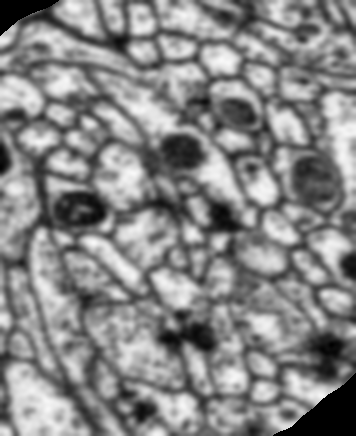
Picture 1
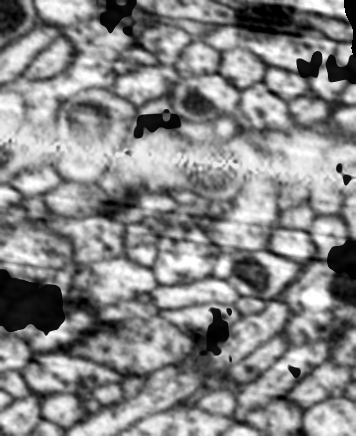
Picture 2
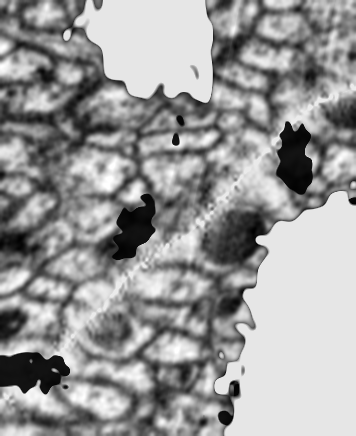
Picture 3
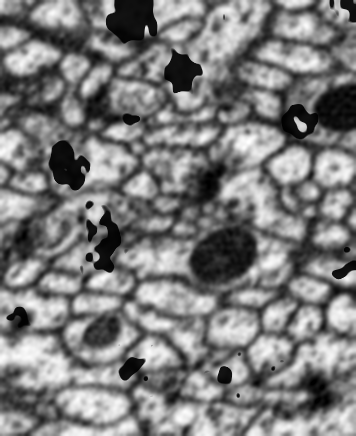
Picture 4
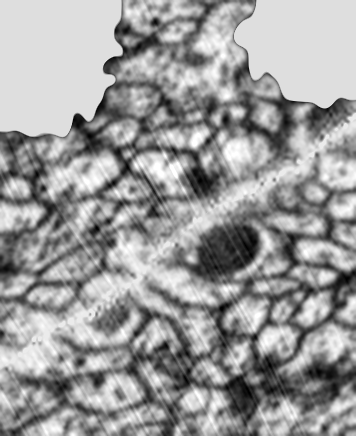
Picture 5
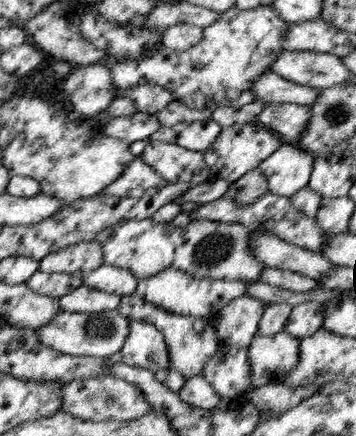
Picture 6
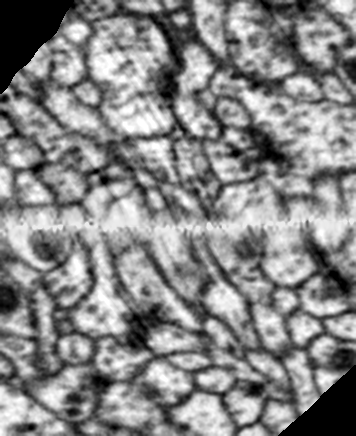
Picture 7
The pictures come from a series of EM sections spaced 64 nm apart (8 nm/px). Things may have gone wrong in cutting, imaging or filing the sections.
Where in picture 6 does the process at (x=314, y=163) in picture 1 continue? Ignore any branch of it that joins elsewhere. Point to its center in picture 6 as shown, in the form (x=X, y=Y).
(x=96, y=335)

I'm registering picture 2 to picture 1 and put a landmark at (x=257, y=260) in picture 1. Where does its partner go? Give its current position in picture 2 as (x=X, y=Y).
(x=81, y=204)

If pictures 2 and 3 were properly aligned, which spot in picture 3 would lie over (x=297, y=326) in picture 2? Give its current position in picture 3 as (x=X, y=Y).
(x=271, y=89)

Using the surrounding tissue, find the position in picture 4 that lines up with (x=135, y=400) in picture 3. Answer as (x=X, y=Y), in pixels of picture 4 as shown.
(x=122, y=405)

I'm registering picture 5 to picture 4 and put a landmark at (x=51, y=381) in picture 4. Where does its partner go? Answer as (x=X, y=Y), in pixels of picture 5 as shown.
(x=60, y=372)

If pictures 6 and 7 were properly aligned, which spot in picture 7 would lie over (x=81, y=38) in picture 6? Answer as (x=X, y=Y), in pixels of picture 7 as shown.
(x=224, y=24)

